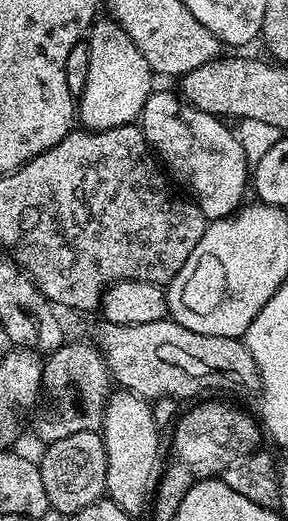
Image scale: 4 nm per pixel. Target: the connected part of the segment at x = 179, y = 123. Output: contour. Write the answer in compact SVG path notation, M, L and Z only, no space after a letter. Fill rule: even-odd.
M153 91L142 107L138 124L171 180L177 186L185 185L189 194L197 193L192 195L204 216L209 221L229 217L245 200L244 189L246 193L250 185L250 157L248 161L241 138L228 130L221 118L198 111L183 97L172 93Z

